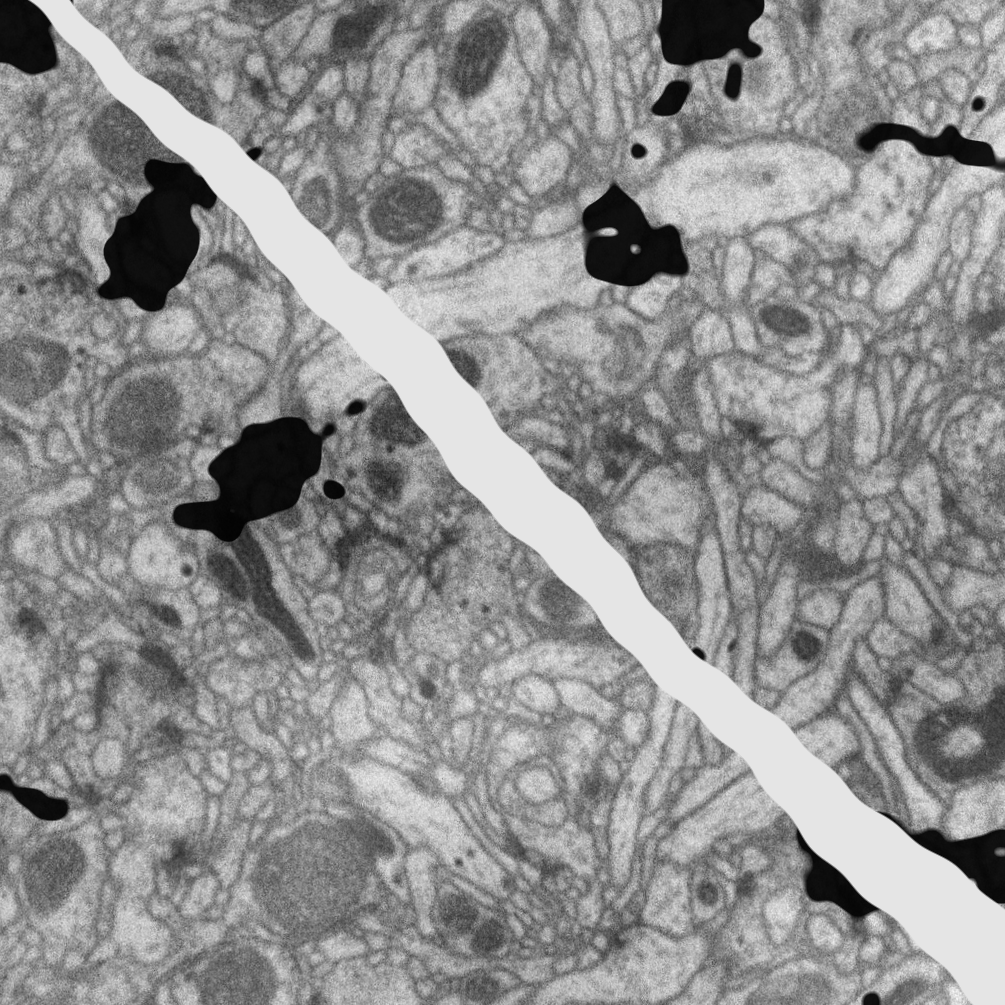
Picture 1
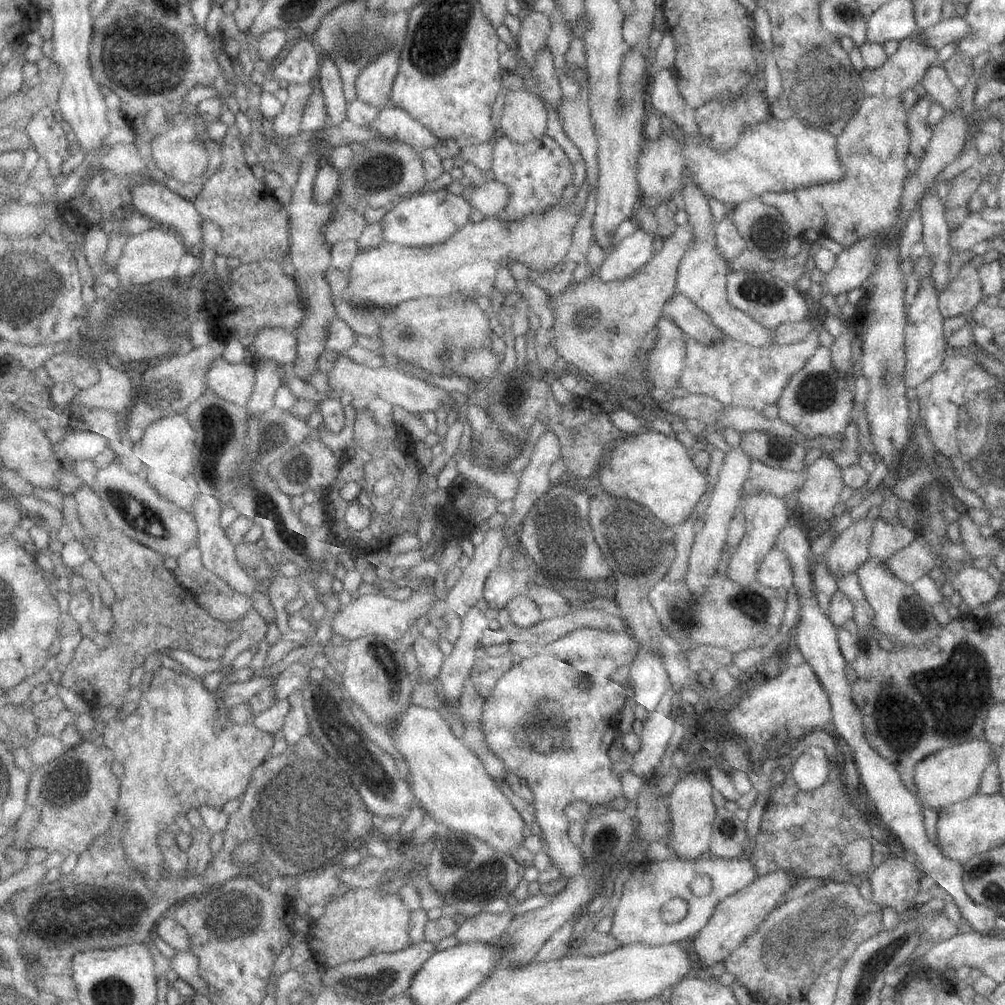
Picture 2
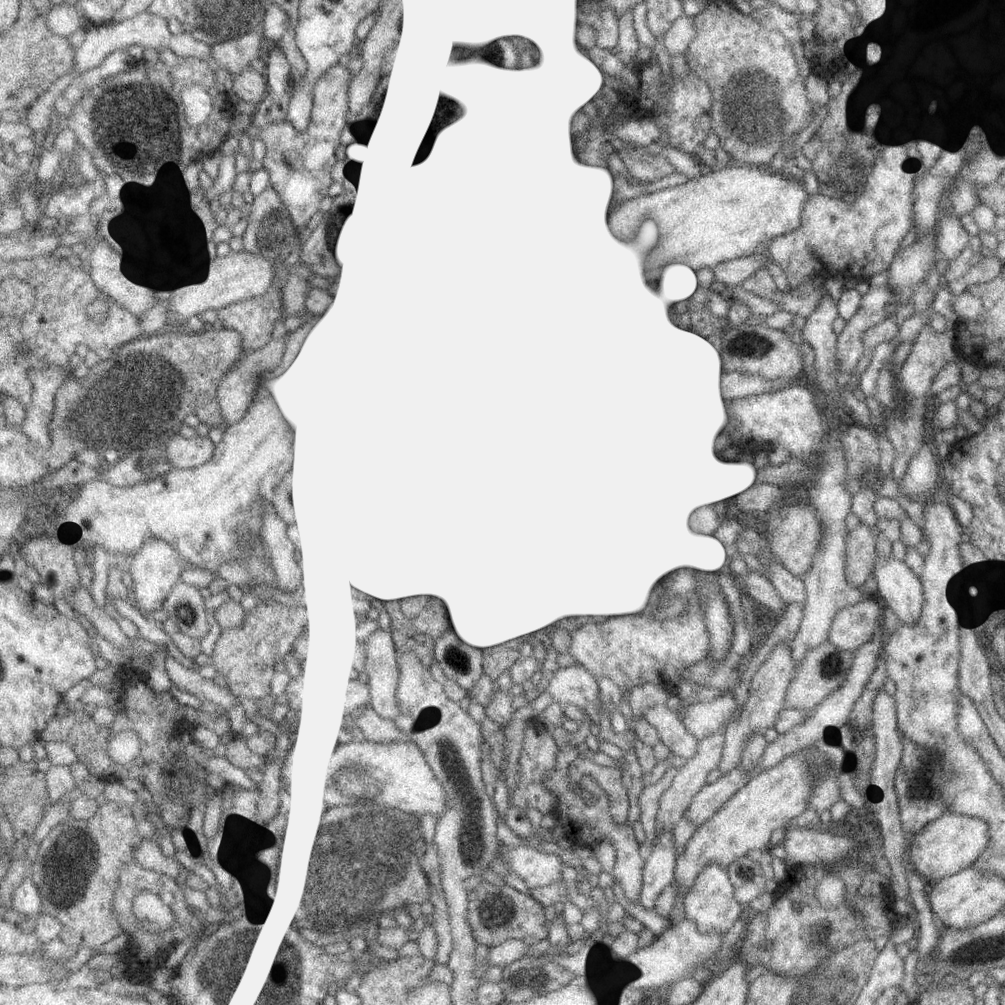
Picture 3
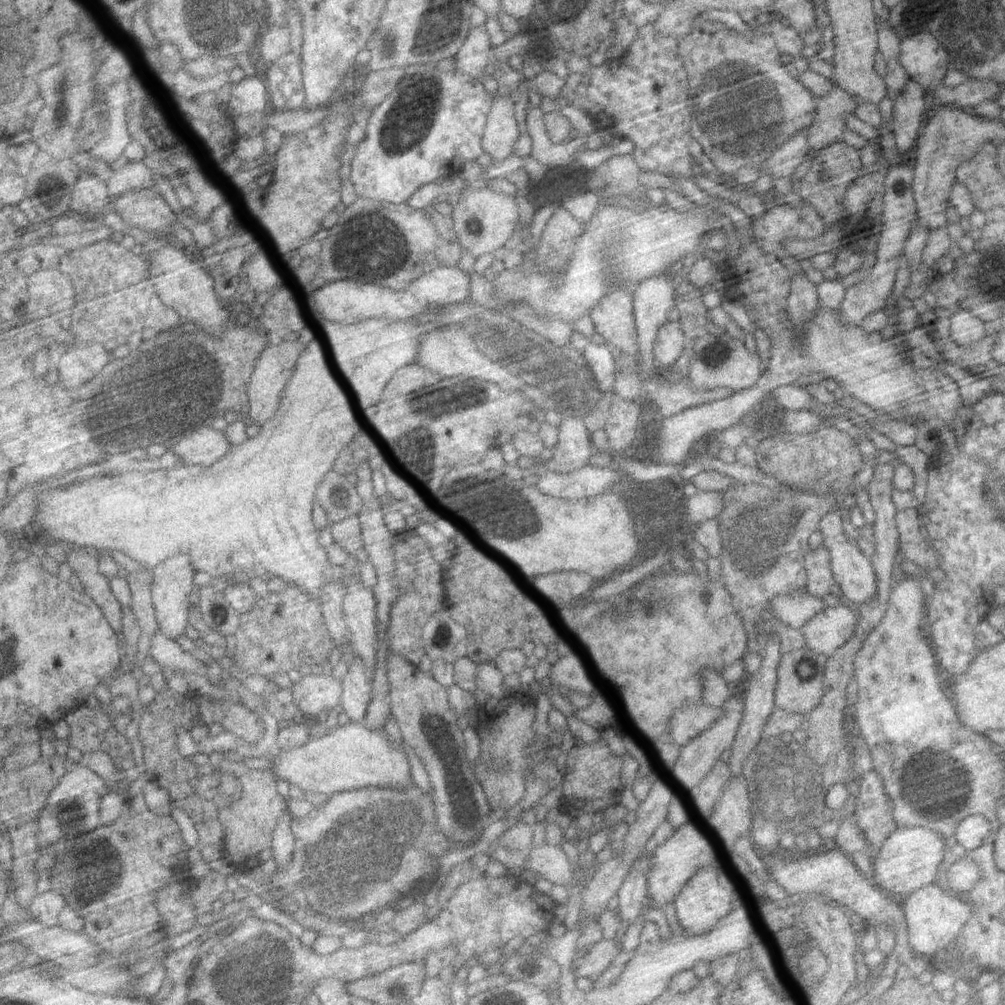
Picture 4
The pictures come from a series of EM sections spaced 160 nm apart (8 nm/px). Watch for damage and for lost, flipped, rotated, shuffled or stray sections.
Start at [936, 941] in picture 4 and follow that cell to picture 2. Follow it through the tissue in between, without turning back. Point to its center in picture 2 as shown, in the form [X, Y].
[969, 828]

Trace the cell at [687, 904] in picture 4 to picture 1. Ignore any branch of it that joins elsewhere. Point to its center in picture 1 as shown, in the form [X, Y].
[669, 906]

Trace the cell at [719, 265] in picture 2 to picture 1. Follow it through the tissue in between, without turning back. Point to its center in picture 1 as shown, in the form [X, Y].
[740, 259]

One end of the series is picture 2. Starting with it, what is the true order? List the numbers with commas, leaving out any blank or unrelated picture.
2, 1, 3, 4

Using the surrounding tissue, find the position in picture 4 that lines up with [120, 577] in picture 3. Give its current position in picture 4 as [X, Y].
[141, 569]

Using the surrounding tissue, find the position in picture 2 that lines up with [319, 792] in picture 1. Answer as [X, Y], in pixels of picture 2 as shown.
[328, 725]

